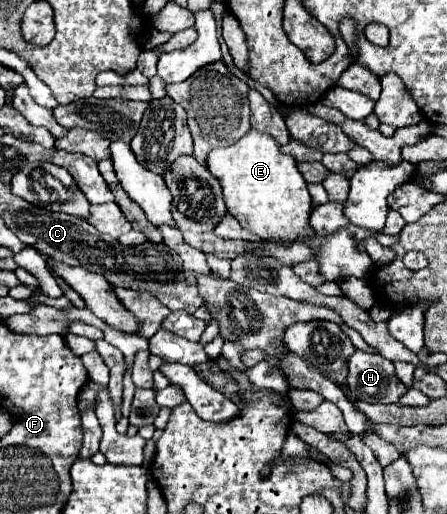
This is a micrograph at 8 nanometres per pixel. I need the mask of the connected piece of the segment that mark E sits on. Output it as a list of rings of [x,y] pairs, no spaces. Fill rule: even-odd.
[[[249,129],[239,141],[213,147],[207,155],[207,169],[219,179],[227,211],[263,241],[289,243],[313,233],[309,225],[311,197],[295,159],[281,151],[281,145],[257,129]]]

